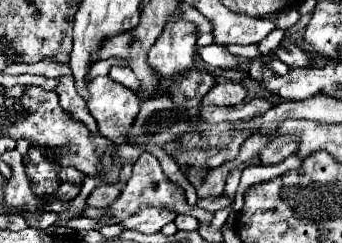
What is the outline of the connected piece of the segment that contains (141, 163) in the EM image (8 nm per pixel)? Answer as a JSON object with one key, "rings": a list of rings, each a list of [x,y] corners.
{"rings":[[[143,153],[143,155],[137,159],[137,163],[133,165],[133,175],[131,175],[131,179],[125,183],[125,187],[121,189],[121,195],[107,207],[107,213],[109,213],[109,215],[103,217],[103,219],[99,219],[97,223],[99,223],[99,227],[103,227],[103,225],[107,225],[107,223],[119,223],[119,221],[123,221],[125,217],[137,213],[137,209],[139,209],[141,205],[169,207],[169,209],[173,209],[173,211],[177,211],[177,213],[187,213],[187,215],[197,217],[199,223],[203,223],[203,225],[209,225],[211,219],[213,219],[213,211],[201,209],[201,207],[197,207],[197,205],[193,205],[193,207],[187,205],[187,201],[185,201],[185,191],[183,191],[181,187],[177,187],[177,185],[171,185],[171,181],[169,181],[169,179],[165,177],[165,173],[161,171],[161,165],[159,165],[157,157],[153,157],[151,153]]]}

